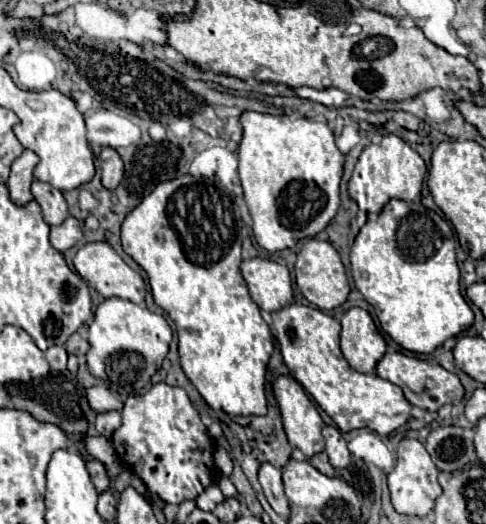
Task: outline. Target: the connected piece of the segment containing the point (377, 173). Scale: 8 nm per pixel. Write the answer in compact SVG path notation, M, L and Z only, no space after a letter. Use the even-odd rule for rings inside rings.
M386 134L386 136L382 136L380 142L368 144L362 150L358 164L352 172L352 178L348 182L348 192L350 192L350 198L360 206L362 212L379 214L380 210L384 208L384 204L392 198L400 198L406 202L416 200L420 196L424 176L426 176L426 164L420 158L420 154L416 150L412 150L402 138L398 138L394 134Z

